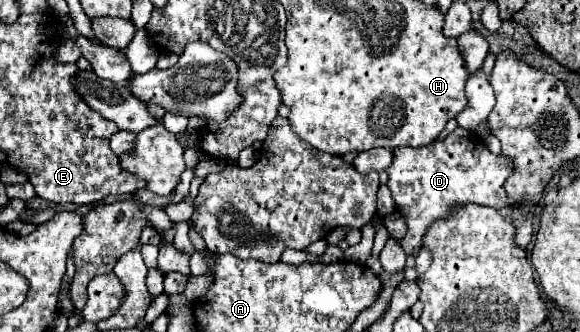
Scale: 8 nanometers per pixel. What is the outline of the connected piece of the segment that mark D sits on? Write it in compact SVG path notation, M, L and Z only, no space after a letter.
M456 127L444 141L426 147L398 147L388 167L388 187L396 203L396 211L404 217L408 233L398 241L406 255L422 247L422 235L430 227L432 217L446 215L450 203L482 203L488 207L504 207L508 203L504 181L512 173L512 161L506 155L494 155L486 143L472 131Z

